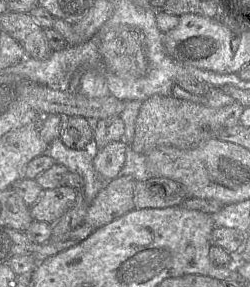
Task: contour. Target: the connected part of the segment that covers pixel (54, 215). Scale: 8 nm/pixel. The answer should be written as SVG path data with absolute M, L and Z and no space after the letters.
M60 186L42 191L39 199L30 207L33 220L53 225L71 208L82 190Z

